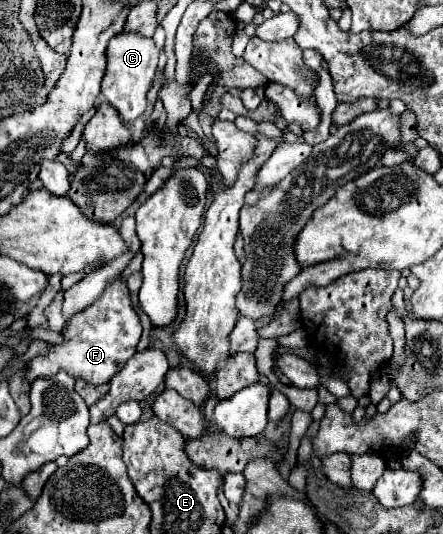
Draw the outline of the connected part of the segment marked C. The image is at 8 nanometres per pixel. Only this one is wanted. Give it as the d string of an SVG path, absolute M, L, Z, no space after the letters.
M117 34L107 46L107 70L101 84L101 96L111 102L123 122L133 122L147 108L147 92L151 88L155 70L157 70L159 52L151 38L141 34Z

